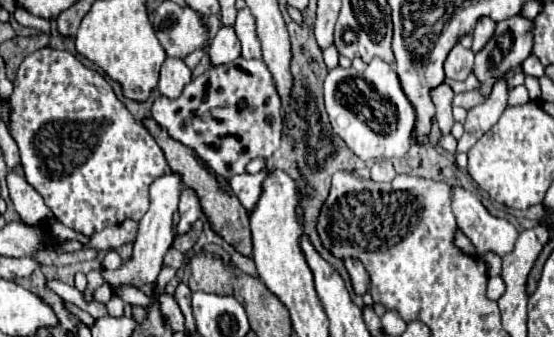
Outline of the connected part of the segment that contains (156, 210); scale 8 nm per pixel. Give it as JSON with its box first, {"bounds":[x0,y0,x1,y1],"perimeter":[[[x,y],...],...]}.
{"bounds":[100,172,182,294],"perimeter":[[[166,172],[150,184],[150,210],[140,220],[140,232],[134,242],[132,260],[128,264],[122,264],[118,270],[104,268],[100,274],[106,284],[128,284],[128,286],[136,286],[136,288],[144,290],[146,294],[154,294],[152,282],[156,280],[156,276],[162,268],[162,258],[172,244],[172,234],[174,234],[172,216],[178,210],[180,192],[182,192],[182,176],[178,176],[176,172]]]}

